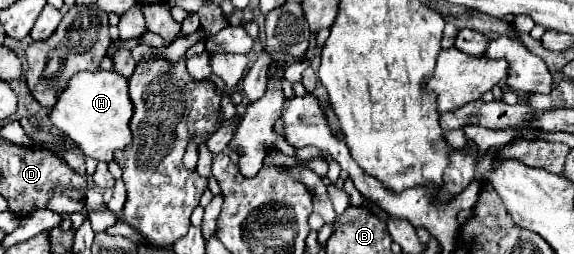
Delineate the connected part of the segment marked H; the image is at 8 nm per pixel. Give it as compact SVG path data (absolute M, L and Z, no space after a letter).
M79 72L75 74L65 90L57 94L57 102L49 112L49 120L65 136L77 142L85 156L111 162L113 152L131 142L129 120L133 106L129 102L127 80L117 72Z

